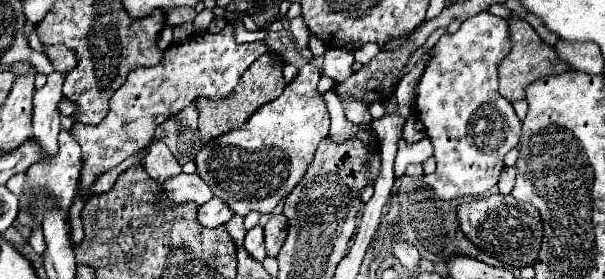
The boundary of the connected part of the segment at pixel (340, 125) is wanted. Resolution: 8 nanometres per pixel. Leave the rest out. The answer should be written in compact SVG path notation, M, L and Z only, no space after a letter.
M326 92L324 94L324 100L326 100L326 106L328 106L328 112L330 112L330 118L332 118L332 126L330 126L330 136L334 138L335 142L345 142L348 138L356 136L360 140L364 140L366 144L374 146L374 136L370 134L370 124L352 124L346 120L344 116L344 110L342 110L342 104L338 100L336 94L332 92Z

